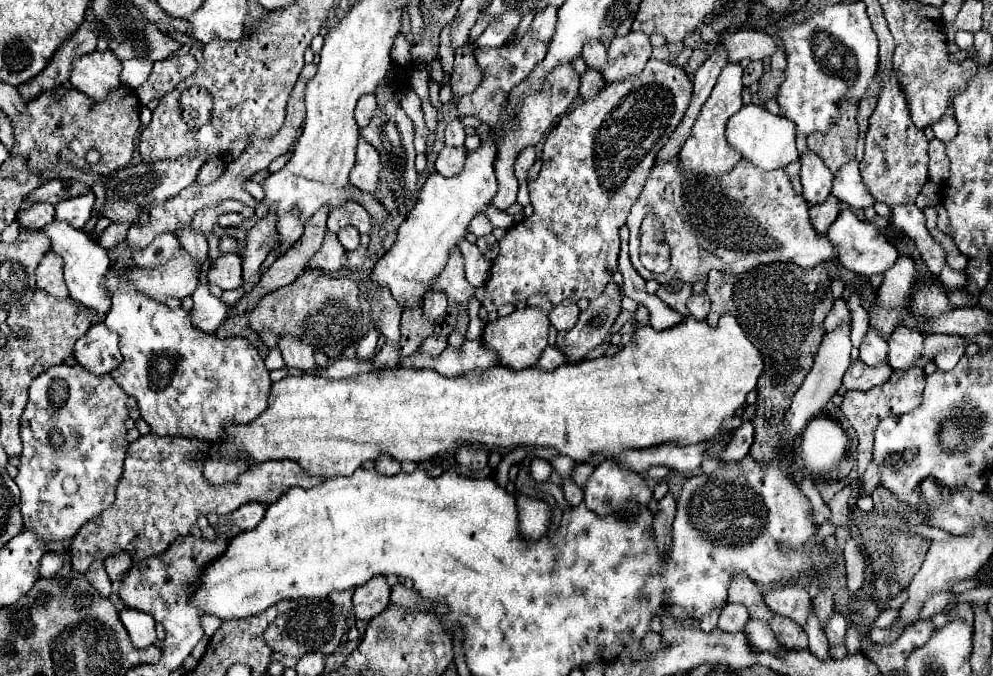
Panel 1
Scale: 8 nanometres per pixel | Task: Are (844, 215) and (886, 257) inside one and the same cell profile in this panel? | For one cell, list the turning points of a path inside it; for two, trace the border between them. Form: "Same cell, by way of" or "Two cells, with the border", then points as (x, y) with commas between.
Same cell, by way of (872, 246)

